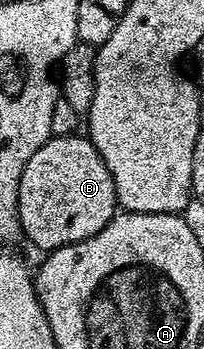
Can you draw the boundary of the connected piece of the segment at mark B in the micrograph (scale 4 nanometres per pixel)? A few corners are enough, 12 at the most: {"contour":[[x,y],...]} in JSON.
{"contour":[[50,137],[20,176],[18,223],[42,252],[119,209],[89,137]]}

